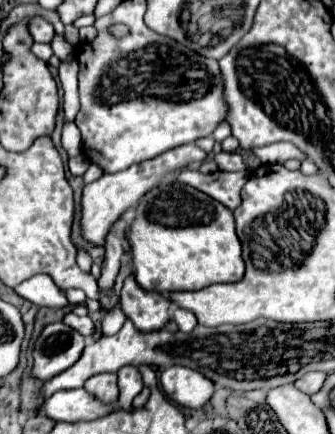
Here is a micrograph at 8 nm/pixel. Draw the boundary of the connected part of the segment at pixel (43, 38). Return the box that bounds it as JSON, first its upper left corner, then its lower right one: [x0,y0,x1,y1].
[29,18,55,42]

